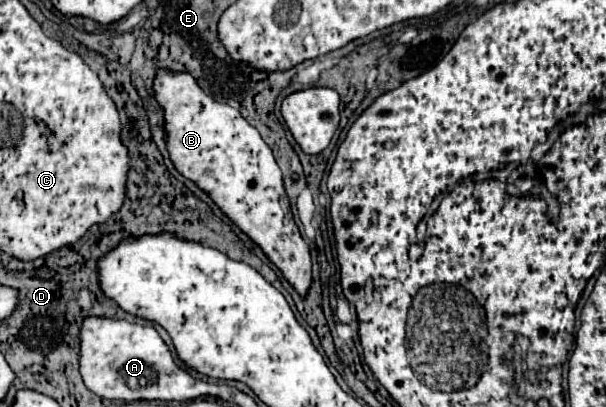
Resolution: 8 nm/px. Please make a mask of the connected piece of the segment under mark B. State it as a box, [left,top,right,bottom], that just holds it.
[153,69,311,297]

